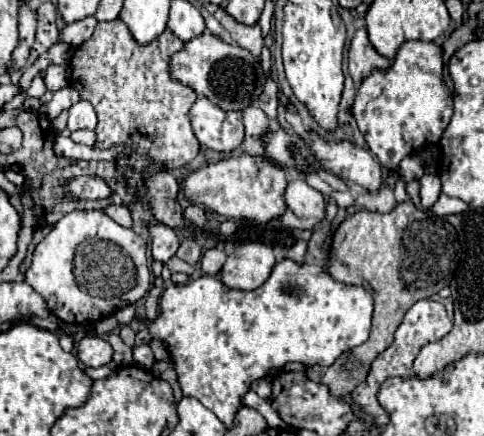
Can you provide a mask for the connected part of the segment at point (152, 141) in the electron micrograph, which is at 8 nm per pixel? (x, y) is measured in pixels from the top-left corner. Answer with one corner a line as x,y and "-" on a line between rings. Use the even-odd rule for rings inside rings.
119,19
97,23
91,39
75,47
69,61
69,83
97,111
99,123
93,147
109,149
123,145
123,153
115,159
121,169
133,173
151,171
153,165
179,169
199,155
199,141
189,125
189,109
197,95
169,75
171,55
181,49
183,41
169,29
155,43
139,47
139,43
131,43
131,35
127,35
127,27

